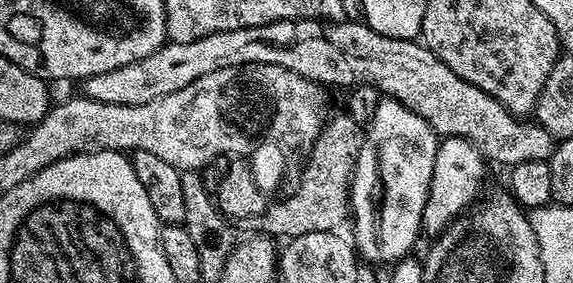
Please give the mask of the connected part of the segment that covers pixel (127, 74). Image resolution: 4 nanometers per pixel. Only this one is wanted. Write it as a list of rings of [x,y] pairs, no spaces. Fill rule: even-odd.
[[[286,19],[273,21],[269,25],[253,25],[245,29],[231,29],[225,33],[211,33],[188,43],[168,41],[153,53],[149,53],[149,57],[141,57],[141,61],[133,61],[129,65],[121,65],[105,73],[90,75],[89,78],[82,80],[82,94],[93,101],[109,105],[149,105],[149,101],[157,101],[157,97],[169,97],[169,93],[177,93],[177,89],[185,89],[185,85],[193,85],[193,81],[209,73],[217,73],[217,69],[233,69],[254,63],[281,65],[328,88],[352,89],[361,83],[375,86],[380,96],[395,99],[413,113],[417,113],[417,117],[425,120],[435,130],[436,135],[461,137],[469,141],[479,150],[480,155],[492,164],[504,163],[504,168],[510,169],[521,161],[550,160],[551,154],[555,152],[556,140],[552,139],[548,131],[534,121],[524,121],[520,116],[509,113],[499,101],[489,97],[475,85],[469,85],[469,81],[457,77],[457,73],[453,73],[453,69],[449,69],[449,65],[445,65],[445,61],[438,59],[428,47],[423,46],[422,42],[385,37],[373,30],[365,21],[347,22]]]

